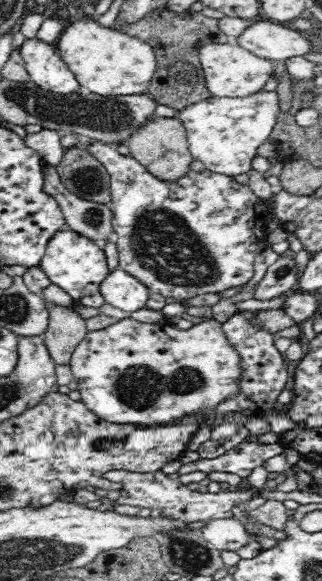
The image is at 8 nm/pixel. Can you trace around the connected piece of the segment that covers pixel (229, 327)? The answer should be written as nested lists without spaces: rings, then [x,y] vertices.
[[[236,311],[230,320],[223,324],[223,332],[229,340],[231,348],[238,354],[241,361],[242,374],[238,384],[238,393],[230,399],[220,400],[215,408],[216,423],[224,423],[226,412],[240,412],[240,410],[252,410],[254,413],[272,412],[272,404],[285,390],[288,379],[288,371],[283,355],[274,347],[273,334],[255,328],[251,321],[255,314],[253,312]]]

